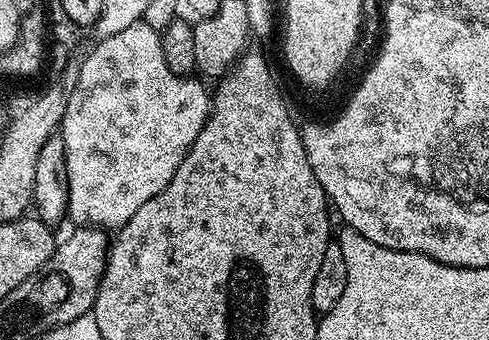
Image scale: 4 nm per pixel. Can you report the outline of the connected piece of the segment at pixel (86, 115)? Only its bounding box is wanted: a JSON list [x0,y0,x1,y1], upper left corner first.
[61,22,212,230]

